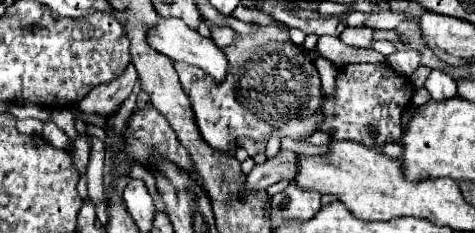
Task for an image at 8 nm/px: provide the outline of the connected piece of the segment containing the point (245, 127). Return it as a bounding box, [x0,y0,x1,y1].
[175,27,323,157]

